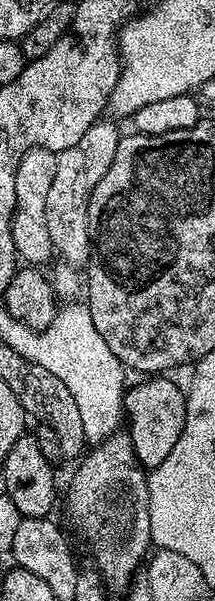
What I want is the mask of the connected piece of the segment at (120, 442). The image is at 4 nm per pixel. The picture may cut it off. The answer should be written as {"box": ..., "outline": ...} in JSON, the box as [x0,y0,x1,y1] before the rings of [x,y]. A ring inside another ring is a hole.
{"box":[69,429,152,584],"outline":[[[118,429],[102,443],[96,444],[80,460],[73,484],[69,487],[69,523],[75,534],[83,531],[85,507],[97,511],[89,515],[85,523],[90,527],[89,535],[97,539],[97,552],[93,555],[92,566],[101,573],[106,584],[117,583],[121,575],[129,575],[137,566],[146,562],[151,551],[152,506],[149,501],[149,481],[142,464],[137,459],[133,438],[125,429]]]}

